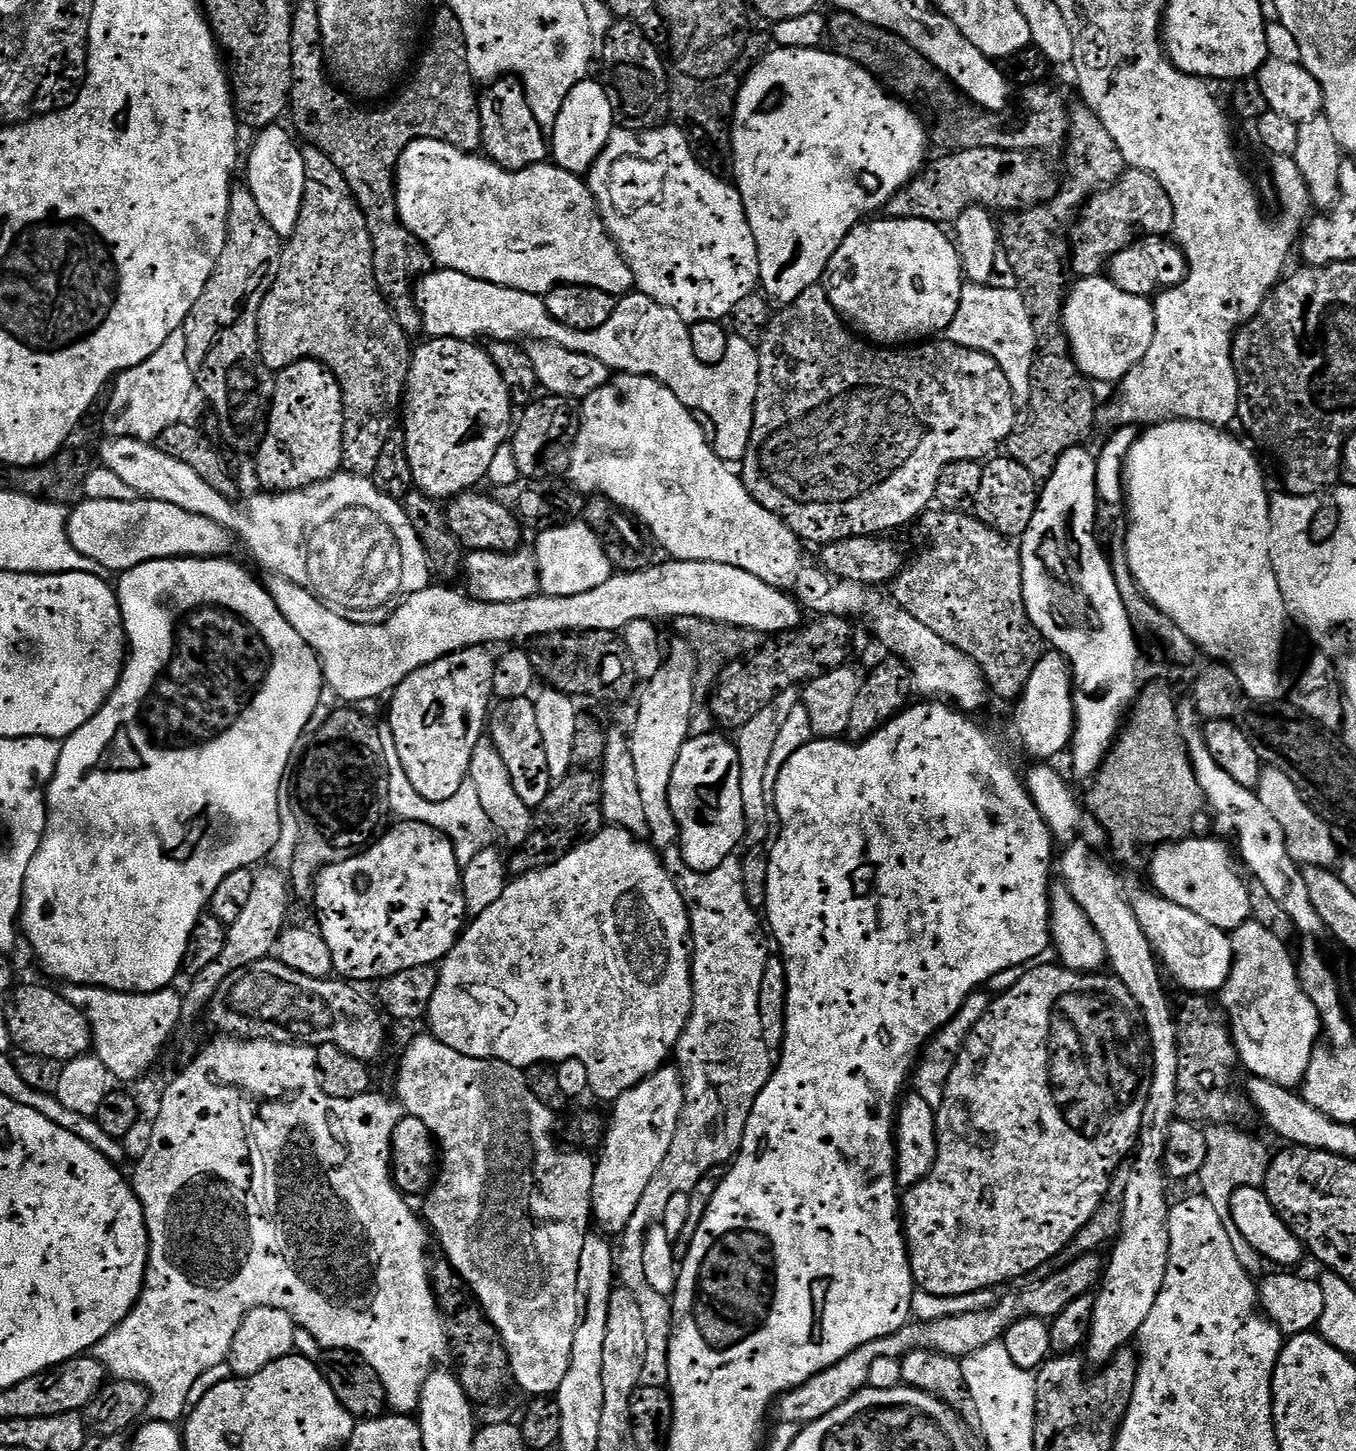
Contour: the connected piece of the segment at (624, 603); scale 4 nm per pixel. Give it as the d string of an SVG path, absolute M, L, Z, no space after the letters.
M665 560L666 562L649 565L642 571L615 573L601 586L582 595L550 596L537 594L522 598L522 602L494 602L487 604L473 600L463 591L455 592L452 588L429 586L407 597L399 605L400 609L385 624L359 624L359 619L349 618L337 609L327 605L315 592L295 584L283 574L269 575L266 587L274 598L278 610L302 634L306 643L314 649L324 670L324 682L341 696L341 701L376 700L379 696L387 697L414 670L426 666L443 656L454 654L463 648L478 648L504 644L512 646L517 642L531 642L538 636L569 631L580 632L615 632L624 631L634 621L648 620L658 622L664 618L677 620L682 617L714 621L743 628L748 632L762 632L765 636L777 636L783 632L797 630L803 625L801 605L783 589L770 586L755 578L749 571L740 567L727 566L726 563L702 562L701 560Z

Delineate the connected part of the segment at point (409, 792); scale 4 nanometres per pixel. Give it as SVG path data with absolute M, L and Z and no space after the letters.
M382 735L382 750L386 753L386 770L390 778L390 806L395 815L400 815L397 817L401 821L413 820L436 828L461 849L469 848L468 852L472 854L489 847L488 839L494 836L494 829L490 818L486 818L486 810L482 810L478 789L474 787L472 780L465 780L454 798L446 798L446 802L430 802L422 798L422 794L414 790L414 786L410 786L410 778L406 778L406 770L402 770L402 758L398 758L398 746L394 746L392 735Z

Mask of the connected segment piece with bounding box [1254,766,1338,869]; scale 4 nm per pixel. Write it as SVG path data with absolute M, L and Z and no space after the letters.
M1264 766L1254 791L1262 806L1270 810L1270 814L1282 828L1286 850L1290 850L1290 858L1295 864L1304 868L1331 869L1337 863L1338 845L1332 825L1327 820L1320 819L1318 813L1302 798L1298 786L1294 786L1294 782L1290 782L1290 778L1282 774L1282 770Z

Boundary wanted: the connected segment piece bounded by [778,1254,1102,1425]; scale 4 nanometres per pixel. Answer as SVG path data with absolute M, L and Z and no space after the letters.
M1096 1254L1080 1256L1067 1268L1053 1271L1052 1276L1043 1280L1041 1284L1029 1287L1029 1292L1022 1293L1016 1301L1001 1299L987 1312L968 1312L964 1316L951 1316L948 1320L929 1320L927 1323L909 1322L886 1338L878 1338L866 1346L860 1346L858 1350L848 1354L842 1362L819 1372L802 1386L787 1393L778 1404L779 1419L786 1423L798 1422L805 1425L812 1424L818 1418L826 1418L830 1410L838 1410L838 1406L850 1402L850 1398L854 1398L862 1389L869 1387L870 1366L874 1366L878 1358L894 1358L901 1361L907 1352L926 1347L947 1356L963 1358L988 1344L997 1343L1003 1337L1004 1329L1015 1324L1018 1317L1051 1318L1056 1316L1063 1308L1070 1306L1074 1298L1089 1295L1097 1287L1102 1276L1100 1258Z

